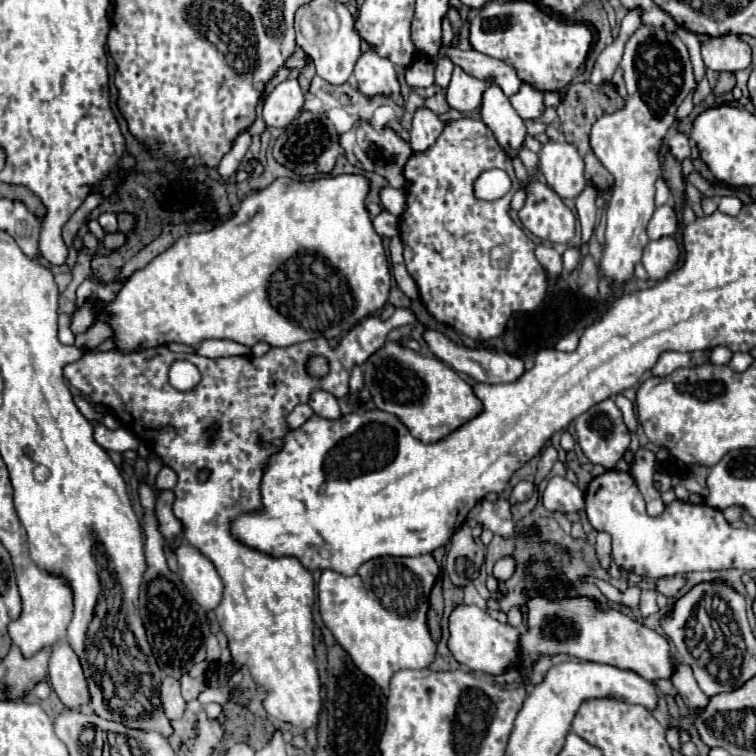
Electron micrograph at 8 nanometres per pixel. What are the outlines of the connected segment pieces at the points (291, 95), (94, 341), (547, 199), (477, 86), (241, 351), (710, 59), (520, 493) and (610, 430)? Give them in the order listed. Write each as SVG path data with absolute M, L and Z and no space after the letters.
M284 80L280 82L264 100L262 104L262 118L266 126L286 128L302 110L304 94L300 90L298 80Z
M100 316L100 320L98 320L88 332L76 336L76 344L74 344L74 346L76 346L76 348L82 348L82 350L94 348L94 346L102 344L104 340L108 340L110 336L112 336L112 330L110 330L110 326L104 322L104 316Z
M530 178L526 204L518 212L522 224L538 238L568 244L576 232L576 216L562 198L536 178Z
M454 66L452 82L446 92L446 100L458 112L468 114L480 106L484 90L486 90L486 82L474 76L468 76L460 66Z
M204 340L196 354L206 358L224 358L224 356L250 356L250 348L230 342L230 340Z
M720 36L710 38L706 46L702 46L702 58L706 68L716 72L738 72L750 66L752 48L746 42L738 40L738 36Z
M522 480L522 482L518 482L518 484L512 488L512 494L510 494L508 502L510 502L510 504L520 504L520 502L530 500L532 494L534 494L534 484L528 482L528 480Z
M612 398L602 400L600 404L592 406L588 412L578 416L576 418L576 434L578 434L578 444L580 444L582 452L588 456L588 460L592 464L606 466L608 470L624 456L624 452L628 450L628 444L630 444L630 432L622 420L620 408L614 404Z

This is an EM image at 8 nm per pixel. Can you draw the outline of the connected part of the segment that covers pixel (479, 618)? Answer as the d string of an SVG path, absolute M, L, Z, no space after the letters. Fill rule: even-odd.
M458 606L450 616L450 640L448 648L454 658L468 666L468 670L478 670L486 674L504 674L508 666L516 664L520 658L520 630L510 624L500 624L498 620L490 618L488 612L480 610L478 606Z

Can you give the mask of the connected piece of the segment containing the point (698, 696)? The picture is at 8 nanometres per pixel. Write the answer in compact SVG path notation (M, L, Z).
M678 662L678 670L674 672L672 684L676 686L680 698L684 700L684 704L688 706L688 710L690 710L692 714L698 714L702 708L708 706L708 698L706 698L706 696L702 694L702 690L698 688L690 666Z

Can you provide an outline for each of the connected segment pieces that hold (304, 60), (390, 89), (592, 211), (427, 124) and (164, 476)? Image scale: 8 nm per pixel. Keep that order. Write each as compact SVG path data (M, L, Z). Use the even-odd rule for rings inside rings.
M296 46L296 50L286 58L286 62L284 62L284 68L290 68L290 70L294 70L294 68L304 68L304 66L308 66L308 54L300 48L300 46Z
M368 50L358 58L354 76L358 80L358 90L366 98L400 96L400 84L396 78L394 64L388 58L380 58L378 54L374 54L374 50Z
M588 184L578 196L576 196L576 212L578 212L578 220L582 226L582 244L588 244L592 230L594 230L594 218L596 218L596 188L592 184Z
M420 108L414 114L414 122L412 122L412 130L410 130L410 146L412 146L412 150L416 154L428 150L436 142L438 134L442 132L442 126L444 126L444 122L438 120L438 116L432 110Z
M164 466L156 478L156 486L158 486L158 490L170 490L176 486L176 480L178 480L176 472L170 466Z

